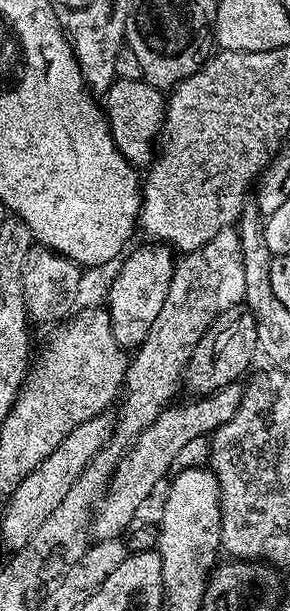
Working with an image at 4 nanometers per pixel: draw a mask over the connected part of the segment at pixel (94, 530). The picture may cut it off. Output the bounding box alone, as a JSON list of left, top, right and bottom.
[90,383,243,540]

